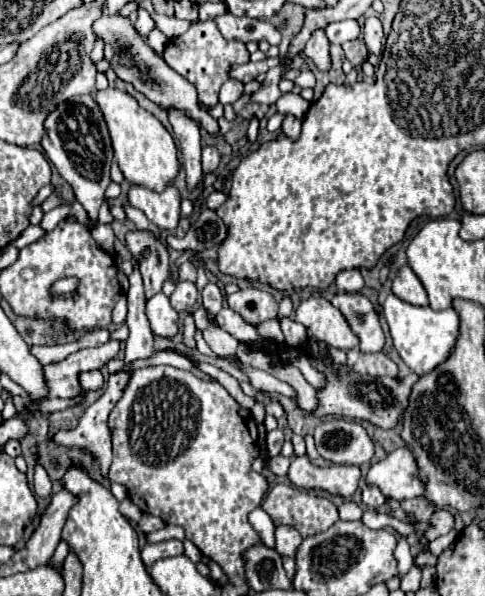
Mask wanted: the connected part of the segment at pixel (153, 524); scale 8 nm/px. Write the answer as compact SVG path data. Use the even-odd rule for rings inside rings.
M143 516L139 522L139 528L147 528L145 532L155 532L155 530L161 530L163 526L165 526L165 522L157 516Z

